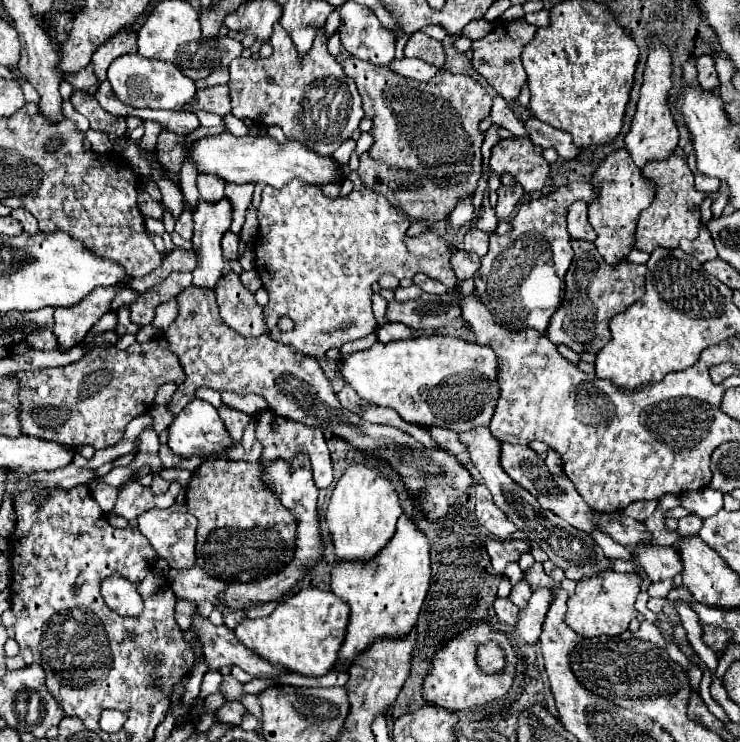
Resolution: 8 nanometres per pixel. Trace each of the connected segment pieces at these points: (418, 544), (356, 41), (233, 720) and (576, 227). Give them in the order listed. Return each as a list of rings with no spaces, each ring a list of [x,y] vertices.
[[[400,515],[390,543],[370,563],[338,563],[332,569],[332,593],[350,605],[346,639],[338,663],[352,663],[378,639],[406,637],[418,619],[430,583],[430,543],[414,523]]]
[[[346,1],[338,11],[340,43],[350,57],[378,65],[388,65],[394,59],[396,41],[368,7]]]
[[[226,701],[218,711],[216,711],[216,719],[222,719],[222,723],[230,723],[230,725],[240,725],[244,713],[244,705],[236,703],[236,701]]]
[[[578,201],[570,205],[568,211],[568,233],[574,239],[588,239],[594,241],[596,233],[588,223],[588,215],[586,215],[586,201]]]

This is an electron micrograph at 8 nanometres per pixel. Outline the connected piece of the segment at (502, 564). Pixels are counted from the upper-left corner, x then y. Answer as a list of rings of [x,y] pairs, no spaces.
[[[486,537],[486,551],[488,551],[492,567],[498,575],[504,573],[504,569],[510,561],[518,561],[520,551],[526,551],[526,549],[528,549],[528,545],[520,539],[498,541],[498,539],[492,539],[492,537]]]

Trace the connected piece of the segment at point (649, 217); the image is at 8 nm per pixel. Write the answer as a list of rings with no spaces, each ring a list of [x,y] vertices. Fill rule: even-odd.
[[[670,153],[664,161],[658,163],[646,163],[642,169],[644,177],[652,179],[656,183],[656,193],[654,201],[642,215],[638,217],[638,227],[636,227],[636,247],[640,251],[654,251],[656,247],[666,247],[674,249],[678,247],[680,239],[694,239],[698,237],[700,229],[700,205],[706,199],[706,193],[698,191],[694,187],[694,173],[688,167],[688,161],[684,155]]]

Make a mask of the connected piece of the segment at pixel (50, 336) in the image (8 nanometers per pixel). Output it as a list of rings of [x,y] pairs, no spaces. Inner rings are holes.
[[[40,331],[40,333],[32,333],[26,337],[26,343],[32,349],[40,349],[40,351],[60,351],[60,345],[56,341],[56,335],[52,331]]]

